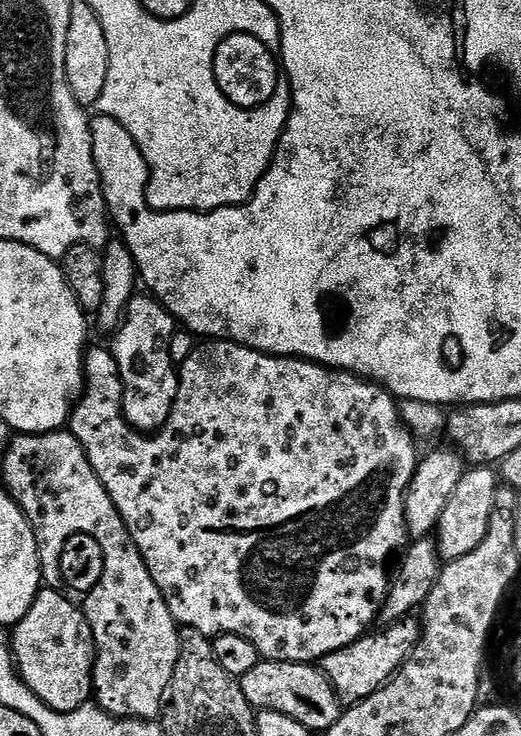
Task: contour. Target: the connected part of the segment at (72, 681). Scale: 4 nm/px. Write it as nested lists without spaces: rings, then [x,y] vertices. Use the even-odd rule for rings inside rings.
[[[52,586],[41,587],[26,618],[11,629],[12,650],[16,654],[14,662],[26,686],[30,686],[30,690],[34,690],[46,706],[59,712],[73,712],[93,699],[96,644],[81,605],[67,600],[63,591],[56,591],[60,590]]]

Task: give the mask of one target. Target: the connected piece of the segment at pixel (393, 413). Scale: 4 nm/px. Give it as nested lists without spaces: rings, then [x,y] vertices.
[[[209,339],[201,343],[186,358],[182,365],[182,375],[180,376],[180,388],[176,392],[176,404],[172,407],[172,413],[163,428],[155,434],[145,434],[132,427],[128,419],[124,417],[124,383],[118,370],[118,362],[115,356],[107,347],[89,347],[84,360],[84,395],[80,397],[75,408],[72,409],[70,421],[70,431],[78,438],[78,442],[86,450],[90,466],[95,470],[97,478],[103,482],[104,488],[109,492],[110,498],[115,502],[117,510],[120,511],[126,526],[133,533],[134,542],[137,543],[138,550],[144,555],[145,562],[151,568],[153,578],[157,585],[168,599],[169,608],[183,627],[192,628],[195,632],[209,638],[215,638],[233,632],[250,642],[254,642],[256,649],[260,651],[261,657],[266,660],[281,660],[282,662],[298,662],[299,664],[311,664],[323,661],[325,656],[330,655],[334,650],[342,650],[350,646],[362,635],[365,635],[373,627],[372,623],[377,623],[380,611],[384,609],[384,604],[388,600],[389,591],[394,583],[394,565],[401,559],[402,553],[409,547],[410,537],[408,534],[408,523],[406,522],[406,502],[408,501],[408,491],[412,486],[412,479],[416,476],[416,466],[418,455],[416,447],[418,441],[409,428],[404,427],[404,419],[400,416],[400,407],[397,397],[393,396],[387,388],[381,384],[357,376],[354,372],[342,372],[338,368],[326,368],[323,364],[315,364],[313,360],[302,360],[291,356],[269,356],[267,352],[259,352],[253,348],[247,348],[244,344],[236,344],[233,340]]]

